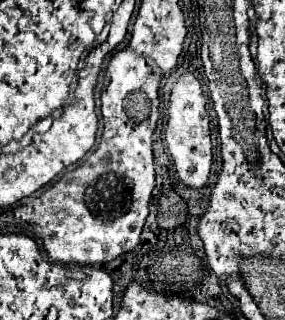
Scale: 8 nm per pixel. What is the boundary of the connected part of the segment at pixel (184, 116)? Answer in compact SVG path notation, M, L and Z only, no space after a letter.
M183 73L171 91L165 139L179 179L193 189L203 189L211 177L211 137L209 137L209 113L205 105L207 105L205 97L195 75Z

